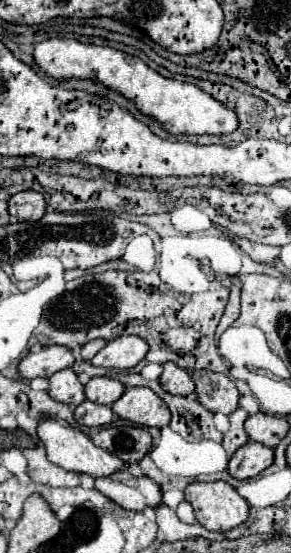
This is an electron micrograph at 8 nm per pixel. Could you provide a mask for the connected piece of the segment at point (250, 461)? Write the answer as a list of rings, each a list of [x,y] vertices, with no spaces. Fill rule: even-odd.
[[[250,440],[234,452],[228,464],[228,472],[232,478],[246,480],[258,476],[262,470],[272,466],[272,462],[274,462],[274,450],[260,442]]]

